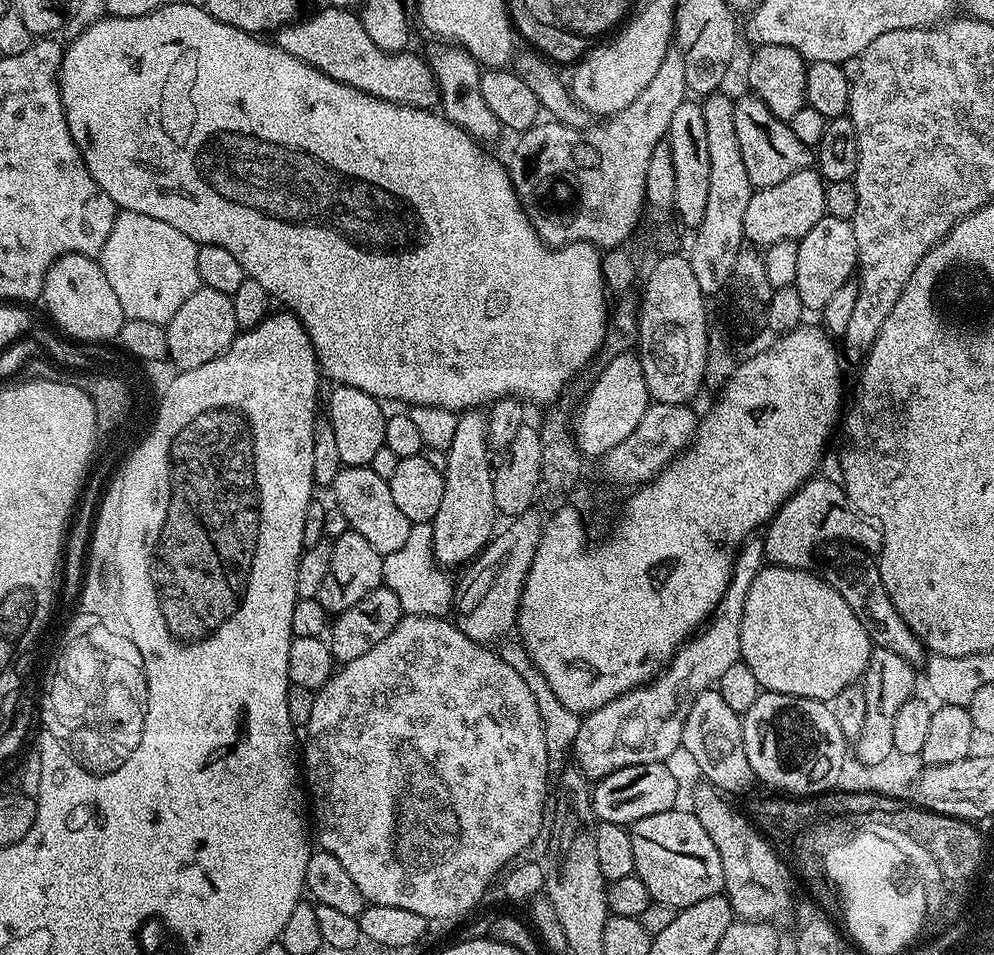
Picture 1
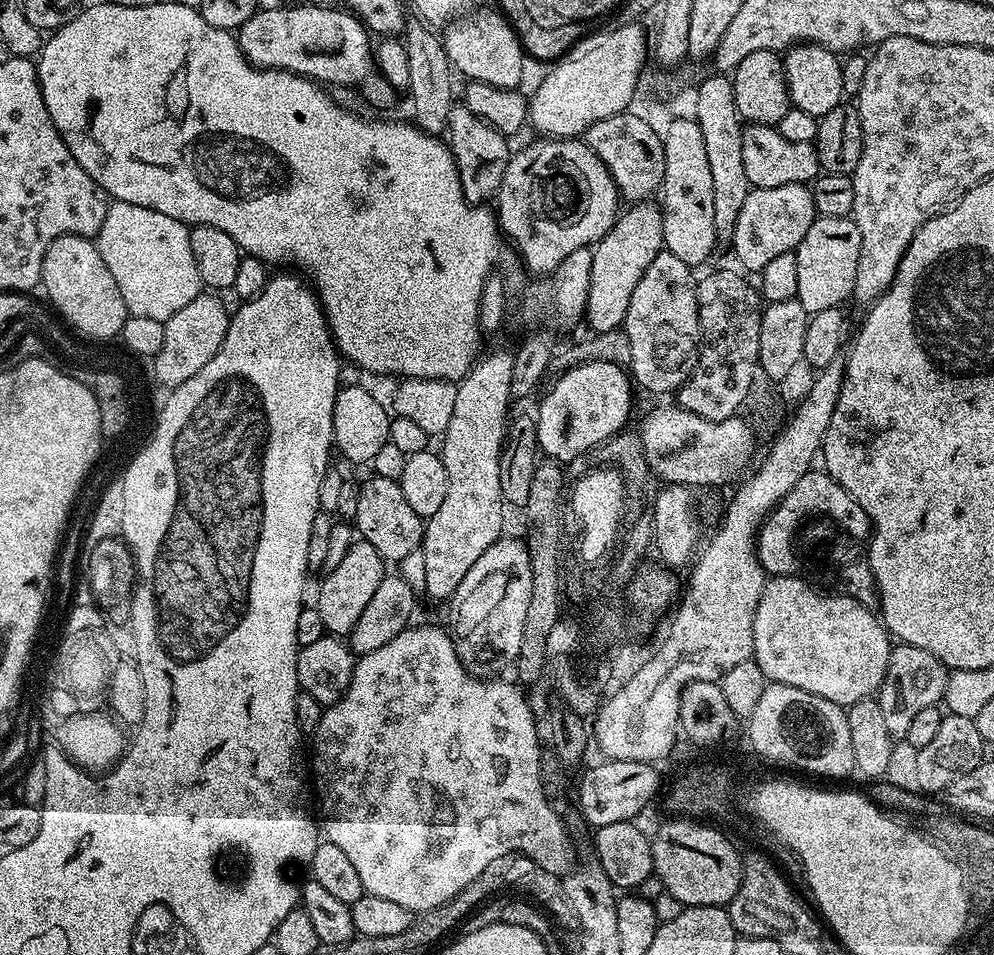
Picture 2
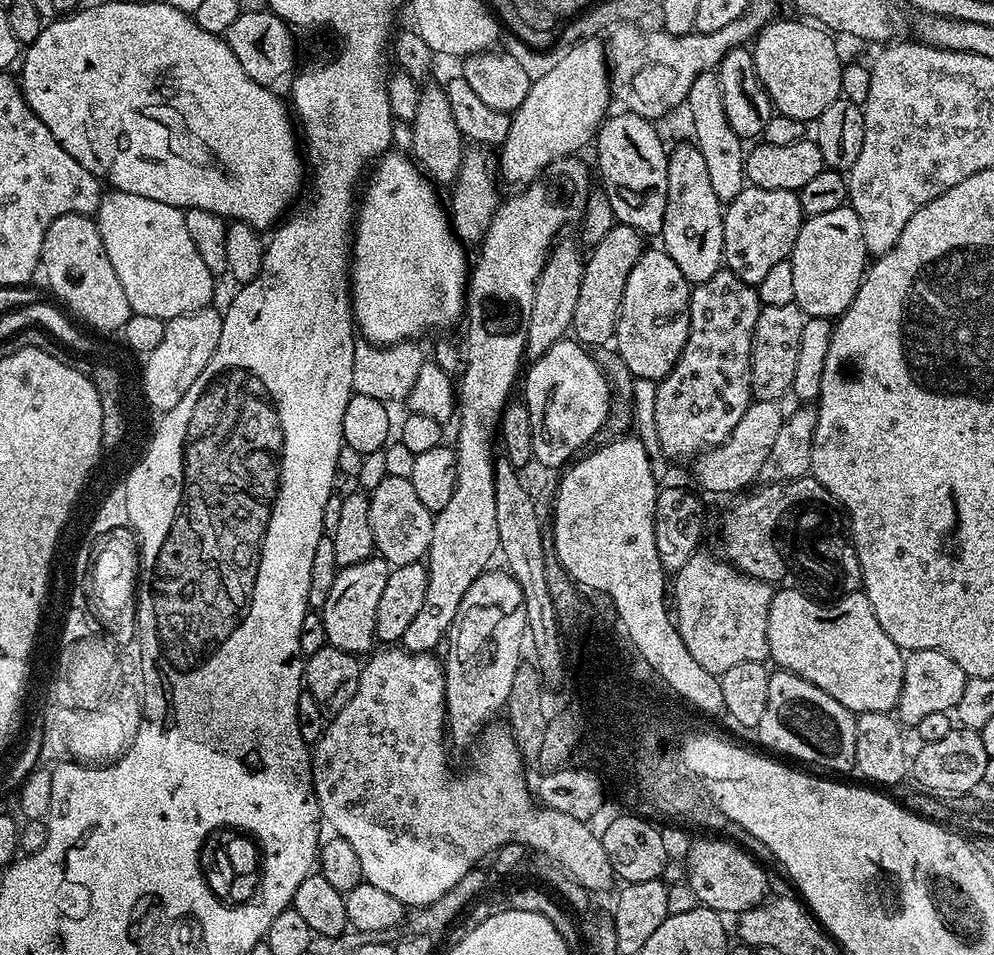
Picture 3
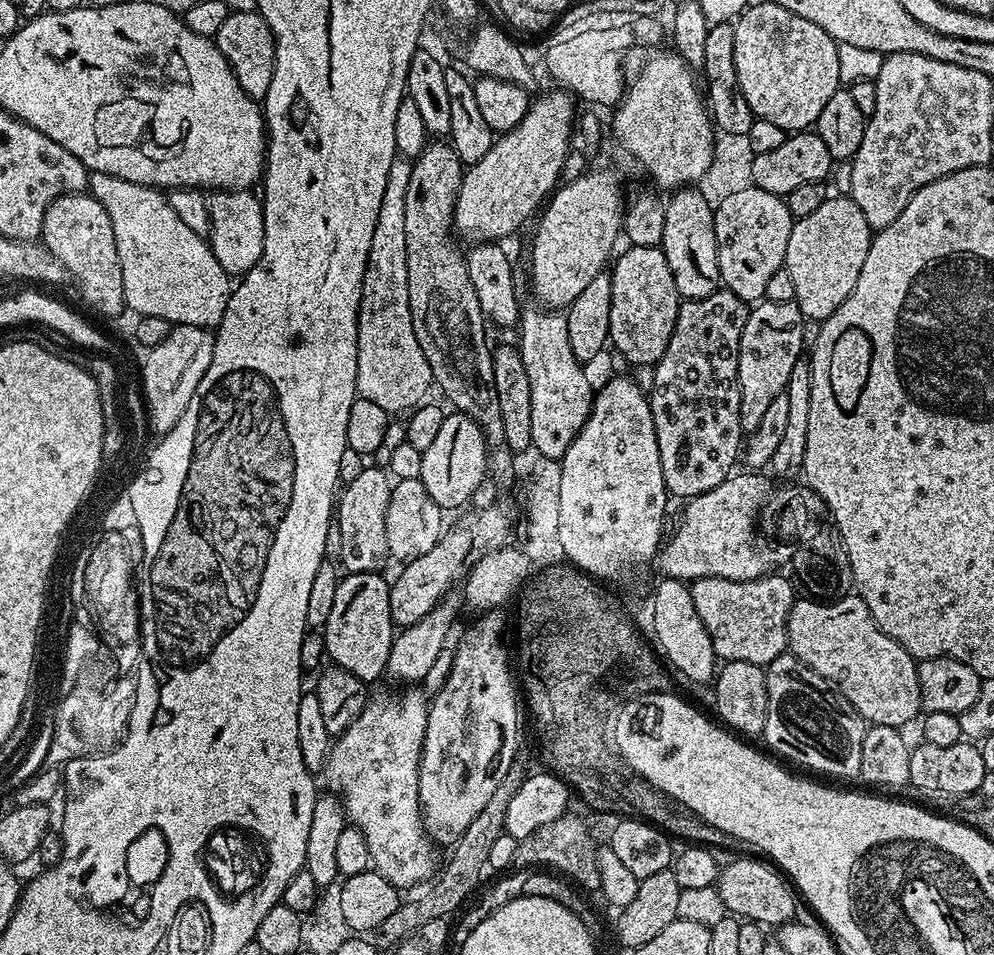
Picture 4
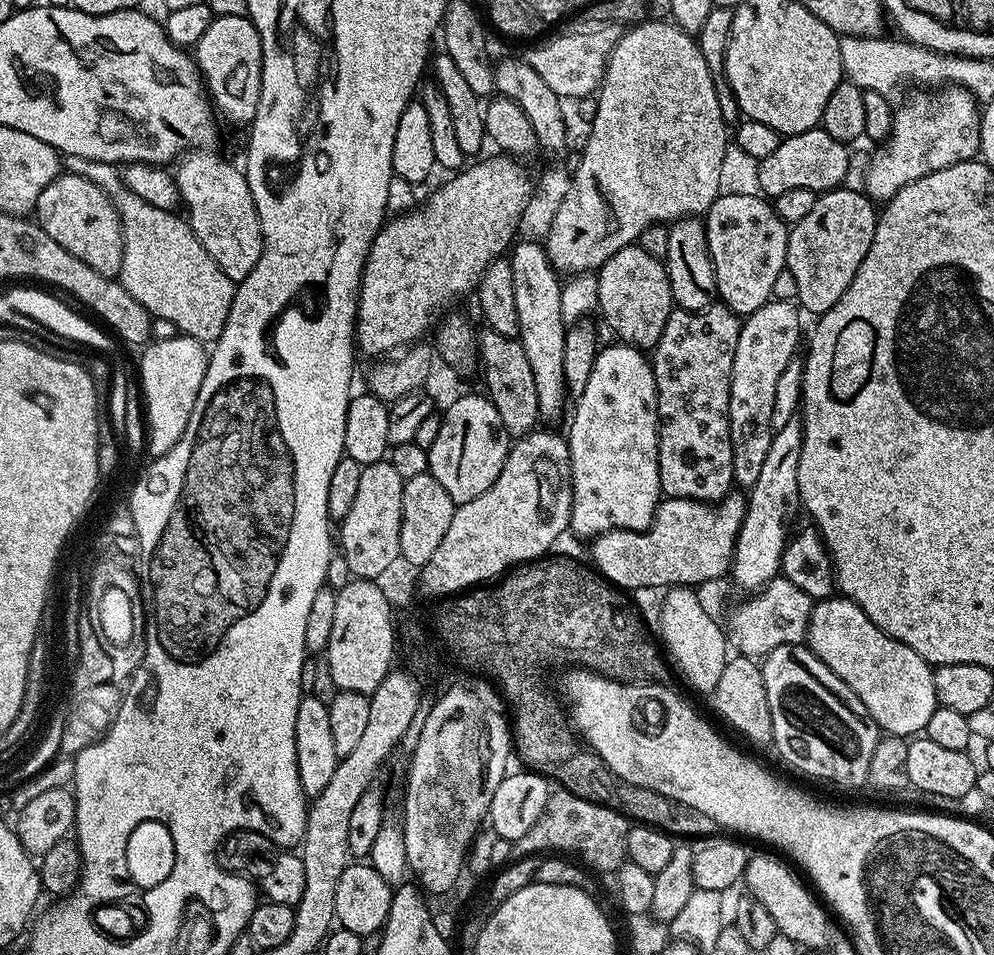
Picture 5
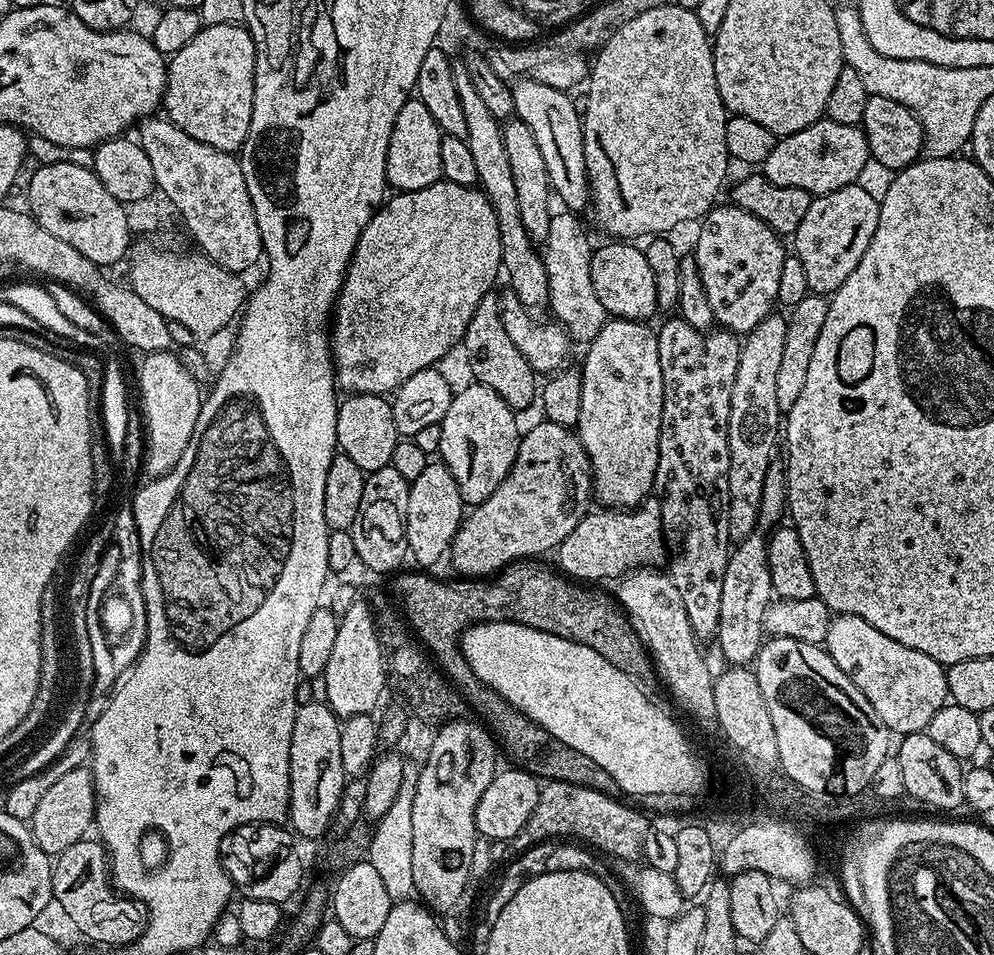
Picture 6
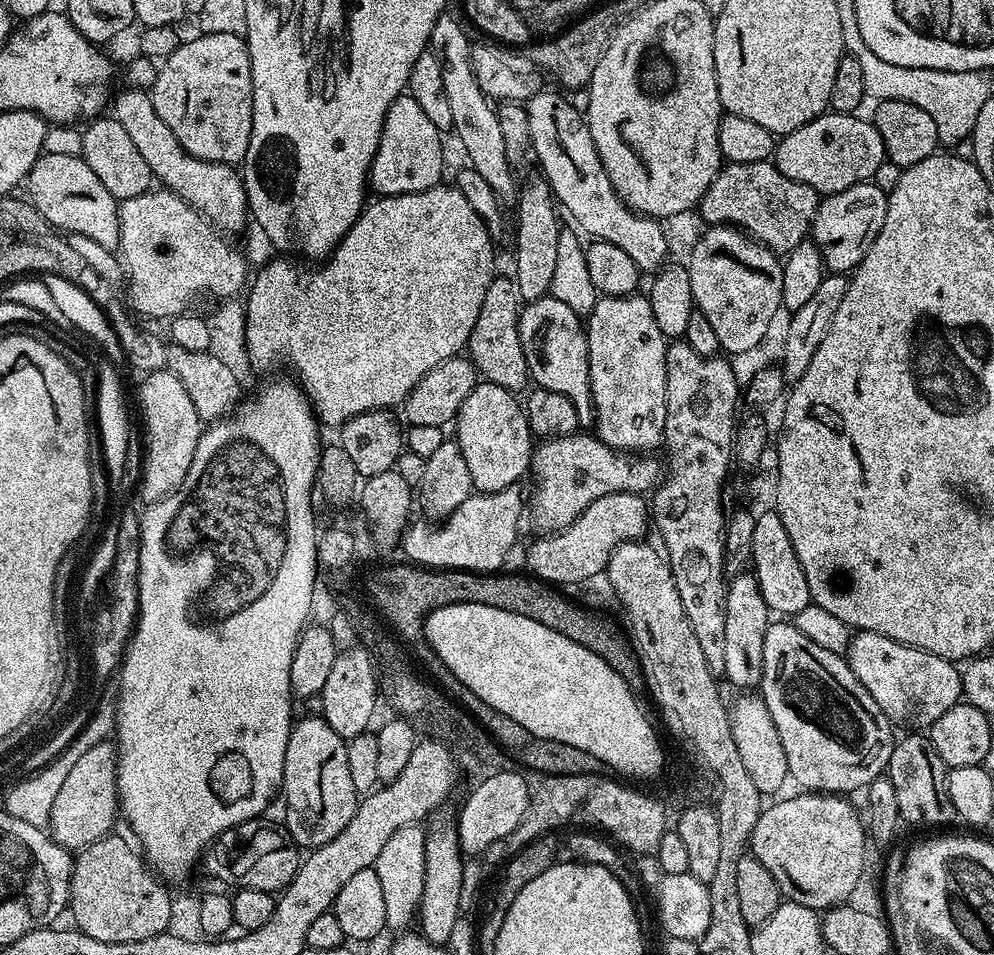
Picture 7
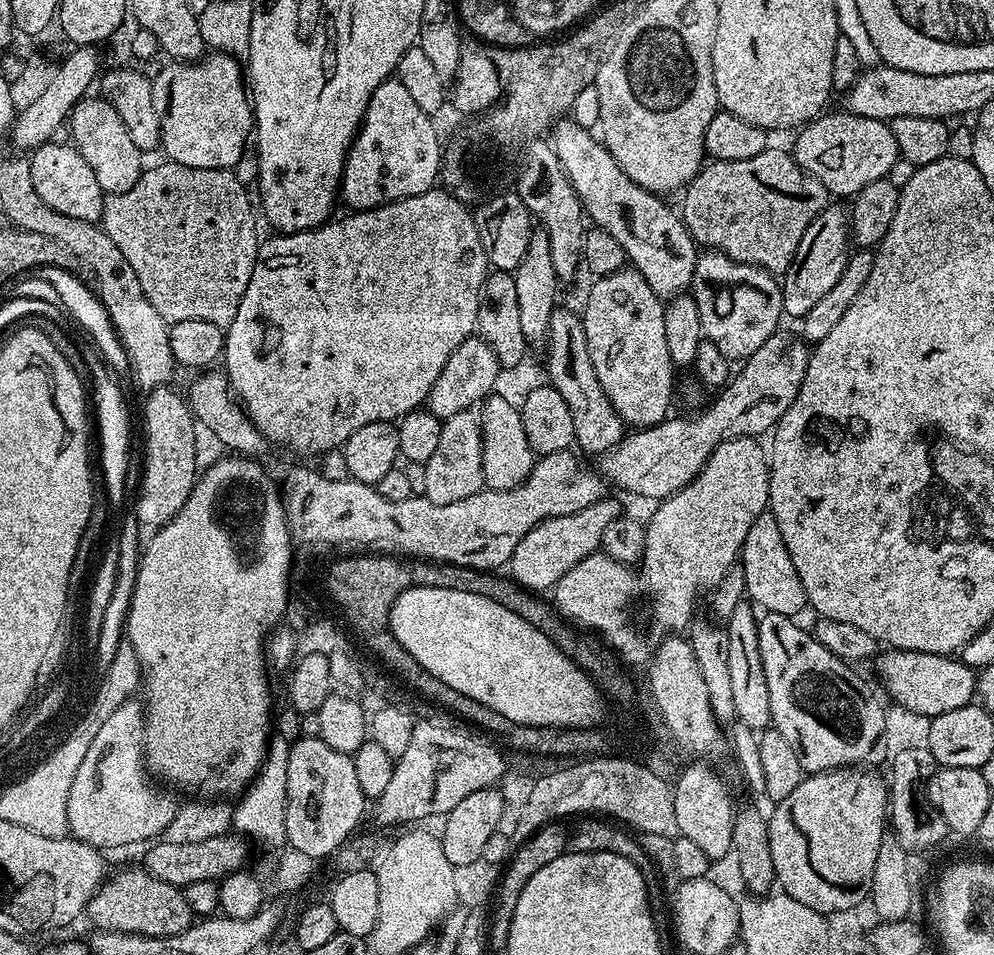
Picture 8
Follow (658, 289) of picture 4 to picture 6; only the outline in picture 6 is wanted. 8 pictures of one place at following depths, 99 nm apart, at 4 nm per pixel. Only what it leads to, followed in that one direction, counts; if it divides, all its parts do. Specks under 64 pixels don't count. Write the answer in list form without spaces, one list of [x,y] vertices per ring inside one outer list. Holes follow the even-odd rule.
[[[608,242],[595,249],[590,262],[590,277],[594,284],[594,291],[598,294],[598,299],[605,307],[609,317],[618,320],[638,320],[641,322],[651,321],[651,316],[658,312],[656,302],[658,300],[655,289],[654,273],[650,270],[650,265],[646,262],[643,251],[632,242]]]

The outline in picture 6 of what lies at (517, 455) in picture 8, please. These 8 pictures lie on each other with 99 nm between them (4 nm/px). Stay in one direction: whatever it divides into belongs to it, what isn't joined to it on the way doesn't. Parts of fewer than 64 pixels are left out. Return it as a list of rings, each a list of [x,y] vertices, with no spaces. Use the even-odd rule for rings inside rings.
[[[468,382],[461,392],[459,389],[453,395],[450,410],[446,410],[439,425],[442,442],[438,456],[450,474],[454,474],[454,482],[458,482],[465,505],[475,506],[490,498],[506,474],[512,471],[522,435],[515,416],[515,409],[508,407],[485,384]]]

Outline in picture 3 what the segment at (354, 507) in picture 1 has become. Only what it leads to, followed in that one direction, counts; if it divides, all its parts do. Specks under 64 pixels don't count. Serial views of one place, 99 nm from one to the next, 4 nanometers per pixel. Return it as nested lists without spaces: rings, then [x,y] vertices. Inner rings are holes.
[[[384,476],[382,482],[371,489],[368,505],[370,530],[374,530],[376,552],[389,566],[401,568],[407,564],[419,564],[427,557],[434,513],[422,506],[411,480]]]

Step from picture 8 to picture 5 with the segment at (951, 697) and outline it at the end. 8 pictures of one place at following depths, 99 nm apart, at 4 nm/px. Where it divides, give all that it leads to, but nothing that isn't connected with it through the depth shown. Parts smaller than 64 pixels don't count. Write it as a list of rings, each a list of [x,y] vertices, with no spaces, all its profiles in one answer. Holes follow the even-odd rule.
[[[824,598],[813,603],[812,617],[808,623],[807,647],[822,662],[826,662],[826,666],[830,666],[830,670],[834,670],[834,674],[838,674],[838,678],[842,678],[842,682],[846,682],[846,686],[850,686],[850,690],[858,694],[858,698],[862,698],[862,706],[870,710],[870,718],[874,718],[881,733],[905,738],[923,733],[930,722],[930,714],[934,714],[938,707],[933,665],[927,664],[921,656],[914,654],[910,646],[886,635],[877,624],[870,622],[867,614],[852,600],[832,599]]]

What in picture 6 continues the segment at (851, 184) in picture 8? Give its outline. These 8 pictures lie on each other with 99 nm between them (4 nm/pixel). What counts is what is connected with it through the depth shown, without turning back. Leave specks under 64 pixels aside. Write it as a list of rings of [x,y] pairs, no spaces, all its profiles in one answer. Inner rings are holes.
[[[822,118],[806,130],[798,130],[789,136],[777,139],[774,150],[770,150],[770,158],[762,165],[762,175],[774,186],[794,186],[798,190],[806,190],[814,198],[822,194],[830,194],[834,190],[842,190],[842,186],[850,186],[861,179],[864,167],[870,164],[867,146],[867,135],[863,128],[854,124],[839,124],[833,120]]]

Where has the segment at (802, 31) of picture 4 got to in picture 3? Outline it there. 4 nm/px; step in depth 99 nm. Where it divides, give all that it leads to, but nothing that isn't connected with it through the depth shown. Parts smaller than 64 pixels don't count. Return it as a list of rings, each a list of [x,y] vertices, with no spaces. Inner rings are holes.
[[[804,18],[795,19],[773,19],[765,24],[754,37],[750,51],[754,58],[754,70],[758,74],[760,85],[772,100],[773,109],[786,118],[814,122],[822,114],[822,110],[830,106],[830,102],[841,99],[842,59],[840,60],[840,52],[836,49],[835,42],[831,40],[833,37],[823,27]]]

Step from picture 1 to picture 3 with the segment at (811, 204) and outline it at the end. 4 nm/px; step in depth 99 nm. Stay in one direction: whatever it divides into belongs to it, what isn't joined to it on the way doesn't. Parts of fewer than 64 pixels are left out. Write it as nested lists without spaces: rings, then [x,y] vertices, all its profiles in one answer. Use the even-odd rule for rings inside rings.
[[[746,186],[724,208],[723,263],[742,282],[760,284],[770,266],[791,257],[805,219],[797,193]]]

